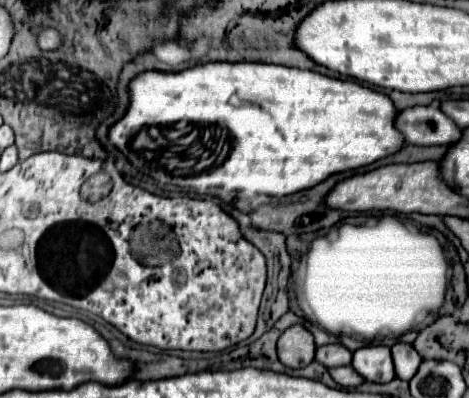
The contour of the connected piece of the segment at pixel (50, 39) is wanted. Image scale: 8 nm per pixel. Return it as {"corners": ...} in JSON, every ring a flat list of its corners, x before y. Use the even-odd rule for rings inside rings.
{"corners":[[51,28,43,30,43,34,39,34,39,46,45,50,55,50,55,46,59,46,59,32]]}

